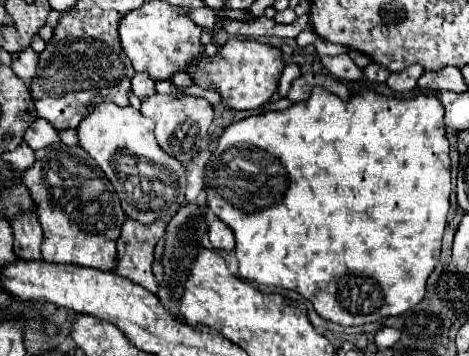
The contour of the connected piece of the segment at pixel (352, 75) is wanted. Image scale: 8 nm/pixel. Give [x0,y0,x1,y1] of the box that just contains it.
[317,54,363,80]

